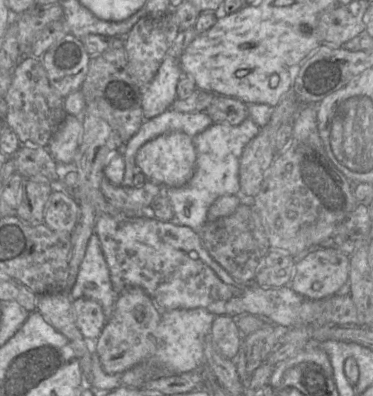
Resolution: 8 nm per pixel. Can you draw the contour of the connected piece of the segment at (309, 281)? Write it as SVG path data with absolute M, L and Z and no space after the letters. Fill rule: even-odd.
M313 249L301 260L296 260L294 275L288 286L308 299L325 299L346 288L349 266L349 256L341 251Z

